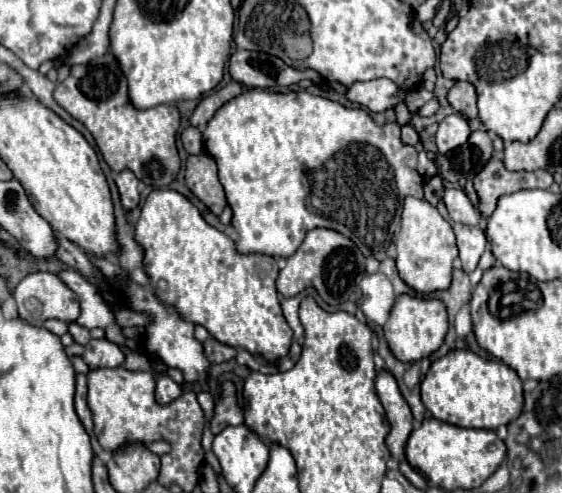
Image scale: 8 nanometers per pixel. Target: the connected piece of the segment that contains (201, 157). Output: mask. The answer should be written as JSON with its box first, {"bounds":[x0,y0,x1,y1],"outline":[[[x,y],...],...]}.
{"bounds":[185,152,227,216],"outline":[[[207,152],[187,158],[185,182],[187,182],[189,190],[215,216],[219,216],[223,212],[223,208],[227,206],[225,192],[223,192],[223,186],[221,186],[219,178],[217,178],[217,164],[215,164],[215,160]]]}

